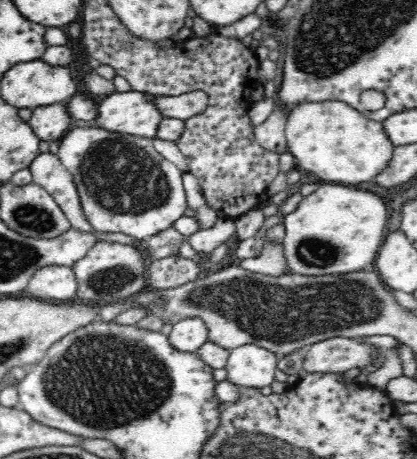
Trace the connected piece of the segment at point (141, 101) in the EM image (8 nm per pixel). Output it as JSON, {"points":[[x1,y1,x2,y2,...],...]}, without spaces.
{"points":[[131,90,113,92,98,103,97,119,93,125,109,131,157,139,159,123,165,114,155,102,155,94]]}

